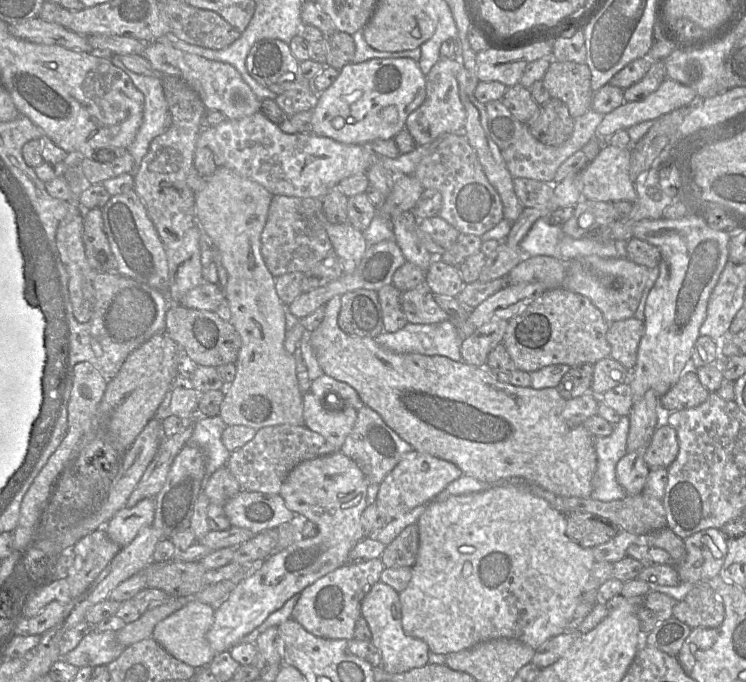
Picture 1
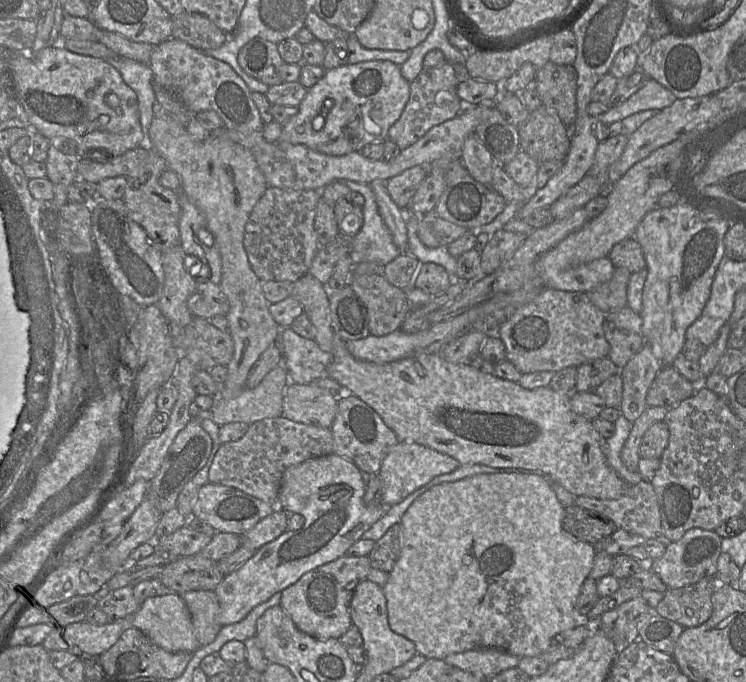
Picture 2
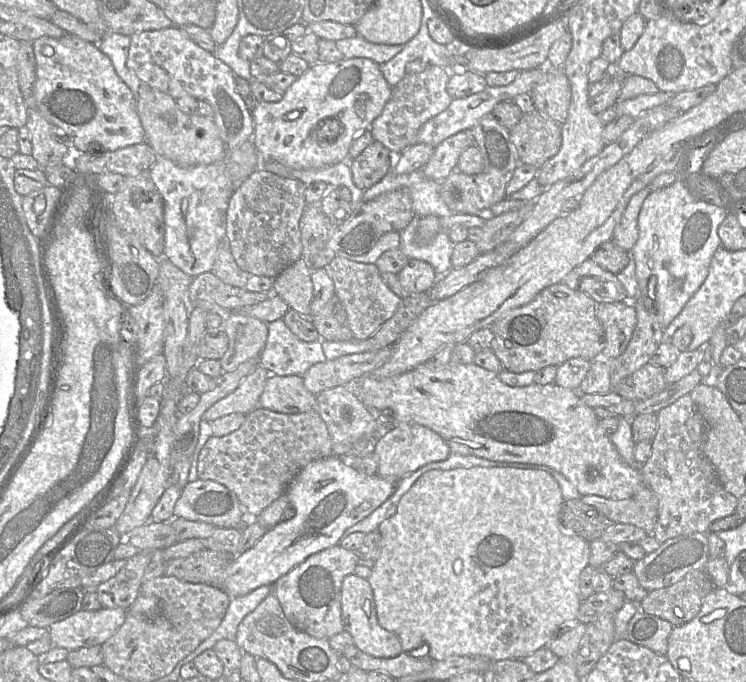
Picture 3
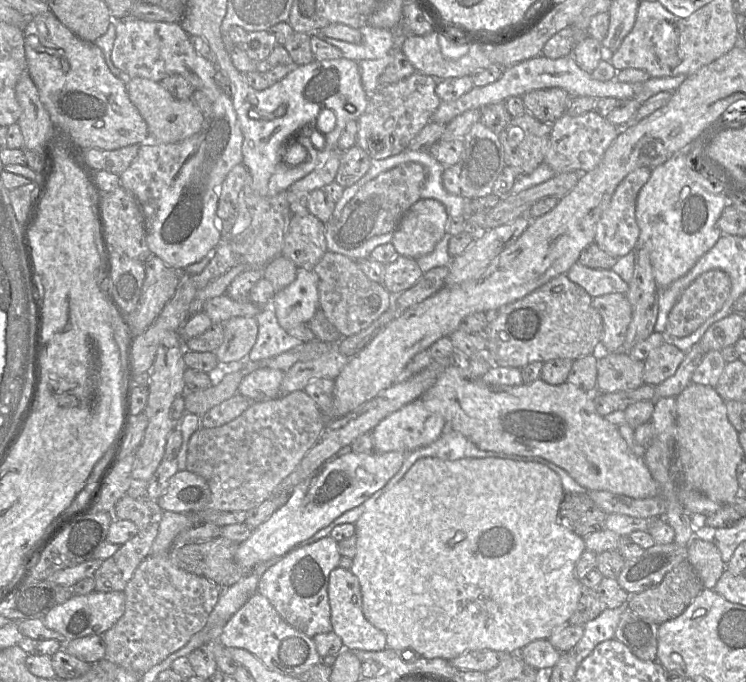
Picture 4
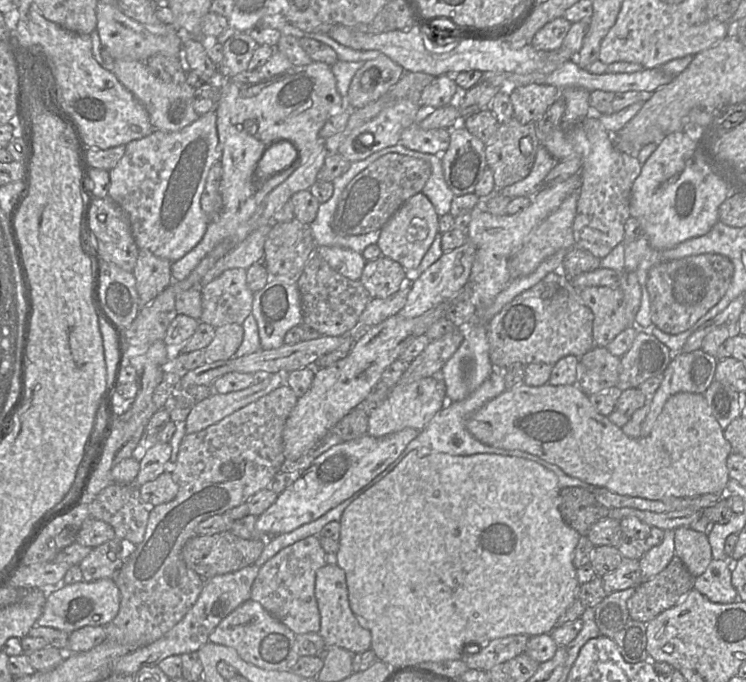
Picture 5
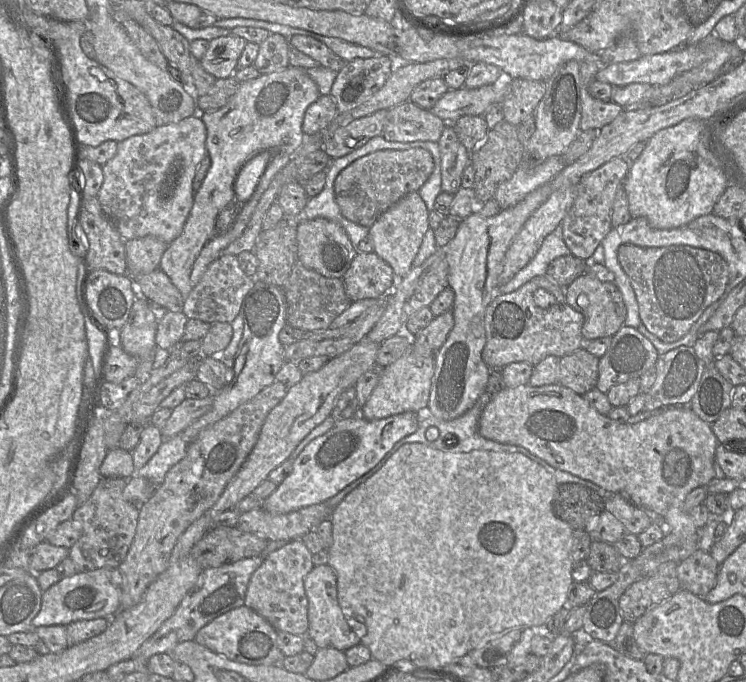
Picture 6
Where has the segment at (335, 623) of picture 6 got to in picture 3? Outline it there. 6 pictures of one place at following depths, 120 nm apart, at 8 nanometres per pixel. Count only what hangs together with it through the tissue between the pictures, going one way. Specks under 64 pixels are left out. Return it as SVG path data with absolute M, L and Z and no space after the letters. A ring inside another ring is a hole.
M355 573L343 579L341 612L344 630L352 635L354 645L362 652L379 658L394 658L403 652L400 638L393 632L382 628L378 623L373 590L368 580Z

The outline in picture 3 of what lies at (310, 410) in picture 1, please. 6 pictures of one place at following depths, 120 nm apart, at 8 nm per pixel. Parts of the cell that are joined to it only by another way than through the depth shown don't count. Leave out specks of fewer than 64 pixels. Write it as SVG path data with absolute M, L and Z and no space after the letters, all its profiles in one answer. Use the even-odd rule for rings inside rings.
M271 374L266 380L259 405L285 414L302 413L316 410L316 395L304 386L302 376Z

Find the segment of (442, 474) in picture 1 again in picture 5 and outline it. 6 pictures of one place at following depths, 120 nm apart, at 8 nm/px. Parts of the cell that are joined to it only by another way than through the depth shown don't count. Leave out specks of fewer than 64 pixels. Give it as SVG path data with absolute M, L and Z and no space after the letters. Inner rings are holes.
M440 375L408 383L396 383L386 399L368 415L368 432L373 437L384 437L405 428L421 431L433 416L446 404L445 385Z

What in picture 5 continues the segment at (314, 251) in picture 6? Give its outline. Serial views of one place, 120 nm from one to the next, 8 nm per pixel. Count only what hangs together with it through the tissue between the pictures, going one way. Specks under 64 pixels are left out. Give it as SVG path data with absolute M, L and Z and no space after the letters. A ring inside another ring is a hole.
M317 246L316 254L341 275L359 280L367 260L362 253L336 246Z

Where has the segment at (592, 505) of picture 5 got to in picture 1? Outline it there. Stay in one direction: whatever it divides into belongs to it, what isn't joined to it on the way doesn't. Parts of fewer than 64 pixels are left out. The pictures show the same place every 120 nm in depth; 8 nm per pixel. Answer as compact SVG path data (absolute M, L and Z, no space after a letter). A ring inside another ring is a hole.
M568 511L566 536L581 547L593 548L612 539L619 527L610 519L581 511Z

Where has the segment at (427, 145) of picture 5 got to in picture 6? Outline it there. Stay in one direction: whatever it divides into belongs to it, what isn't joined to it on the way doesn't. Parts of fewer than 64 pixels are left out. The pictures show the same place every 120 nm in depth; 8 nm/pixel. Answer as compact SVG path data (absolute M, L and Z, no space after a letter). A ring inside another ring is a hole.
M410 101L390 108L382 137L391 142L430 141L438 143L446 123Z

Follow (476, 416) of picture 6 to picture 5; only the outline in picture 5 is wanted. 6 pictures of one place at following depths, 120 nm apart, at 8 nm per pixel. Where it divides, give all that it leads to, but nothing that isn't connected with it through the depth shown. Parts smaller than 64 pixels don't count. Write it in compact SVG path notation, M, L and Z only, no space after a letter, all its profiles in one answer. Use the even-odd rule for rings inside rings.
M495 369L493 373L468 397L461 401L450 402L443 406L433 416L429 423L421 431L419 431L419 434L406 446L403 452L399 455L398 461L400 462L409 452L418 448L427 448L434 452L448 453L450 455L473 455L478 453L491 453L512 457L522 457L531 461L535 461L554 472L558 477L560 488L577 486L586 489L587 482L569 476L555 464L551 464L536 455L521 450L507 450L489 446L480 442L468 431L466 427L466 421L468 417L475 411L480 409L488 401L503 393L506 389L507 388L505 386L503 371Z

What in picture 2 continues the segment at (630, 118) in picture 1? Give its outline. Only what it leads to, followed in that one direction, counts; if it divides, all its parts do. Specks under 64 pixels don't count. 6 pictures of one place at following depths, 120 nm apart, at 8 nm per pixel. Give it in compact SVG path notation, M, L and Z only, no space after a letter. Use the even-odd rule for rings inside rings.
M647 79L644 85L629 99L610 108L597 118L609 126L641 111L662 110L670 106L676 99L677 97L660 83L653 79Z

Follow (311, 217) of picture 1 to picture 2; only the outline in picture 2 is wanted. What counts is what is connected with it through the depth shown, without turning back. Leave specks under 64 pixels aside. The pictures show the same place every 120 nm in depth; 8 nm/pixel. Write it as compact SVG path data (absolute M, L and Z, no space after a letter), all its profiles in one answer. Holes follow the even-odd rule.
M269 186L254 206L245 226L244 248L261 281L294 282L306 274L320 245L314 228L320 191Z

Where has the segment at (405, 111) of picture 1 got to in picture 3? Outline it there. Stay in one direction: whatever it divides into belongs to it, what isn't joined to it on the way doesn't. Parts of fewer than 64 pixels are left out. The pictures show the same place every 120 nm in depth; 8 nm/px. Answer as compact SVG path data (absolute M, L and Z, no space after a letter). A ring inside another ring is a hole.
M368 58L343 59L332 63L310 65L303 75L297 77L280 101L258 102L251 110L254 121L252 142L261 157L262 165L264 162L278 162L293 169L308 170L347 161L355 133L369 131L373 121L382 113L390 99L391 91L392 87L384 78L380 65ZM324 121L327 122L329 135L323 137L321 132L321 137L315 139L312 133Z

